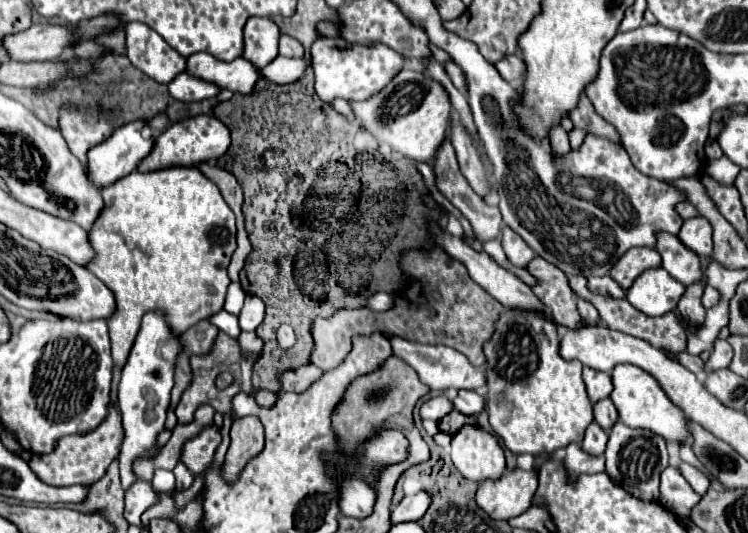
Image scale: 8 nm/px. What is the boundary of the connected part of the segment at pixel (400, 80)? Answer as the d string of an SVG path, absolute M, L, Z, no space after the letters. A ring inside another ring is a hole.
M404 67L380 93L366 101L350 101L350 105L354 117L362 119L364 131L378 143L386 143L392 151L416 163L430 163L450 125L450 99L446 91L438 81L412 67Z

